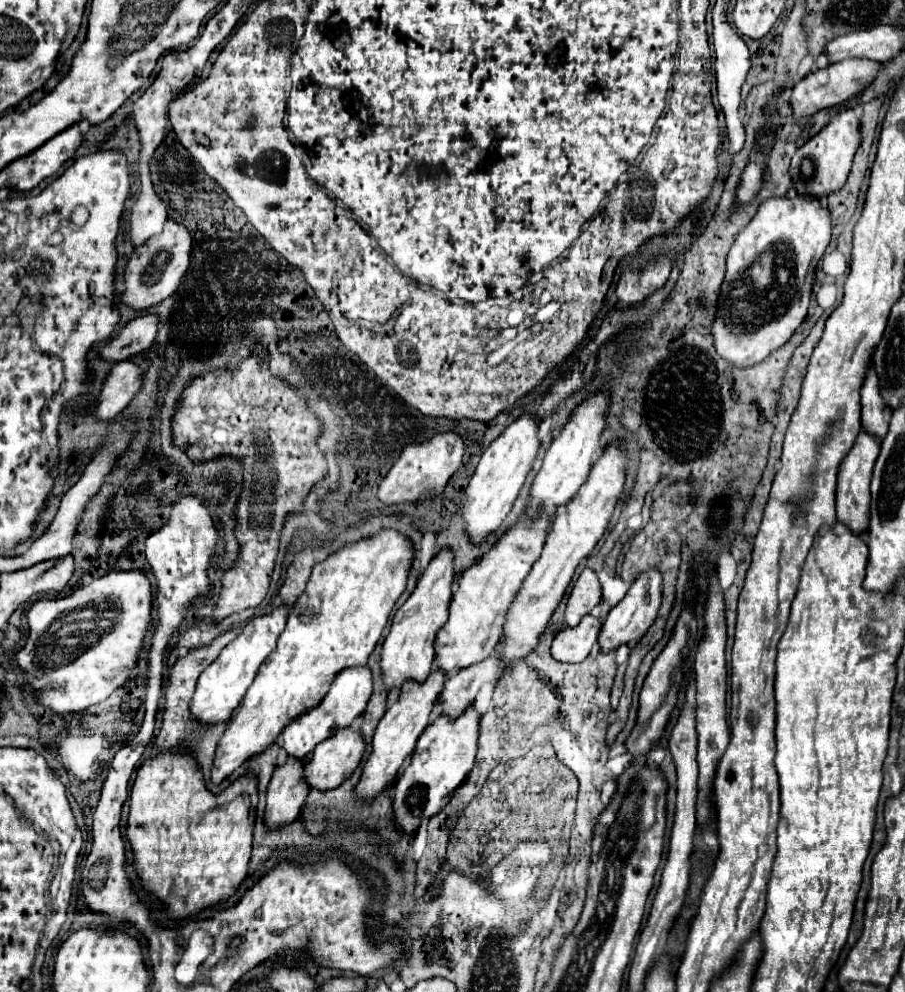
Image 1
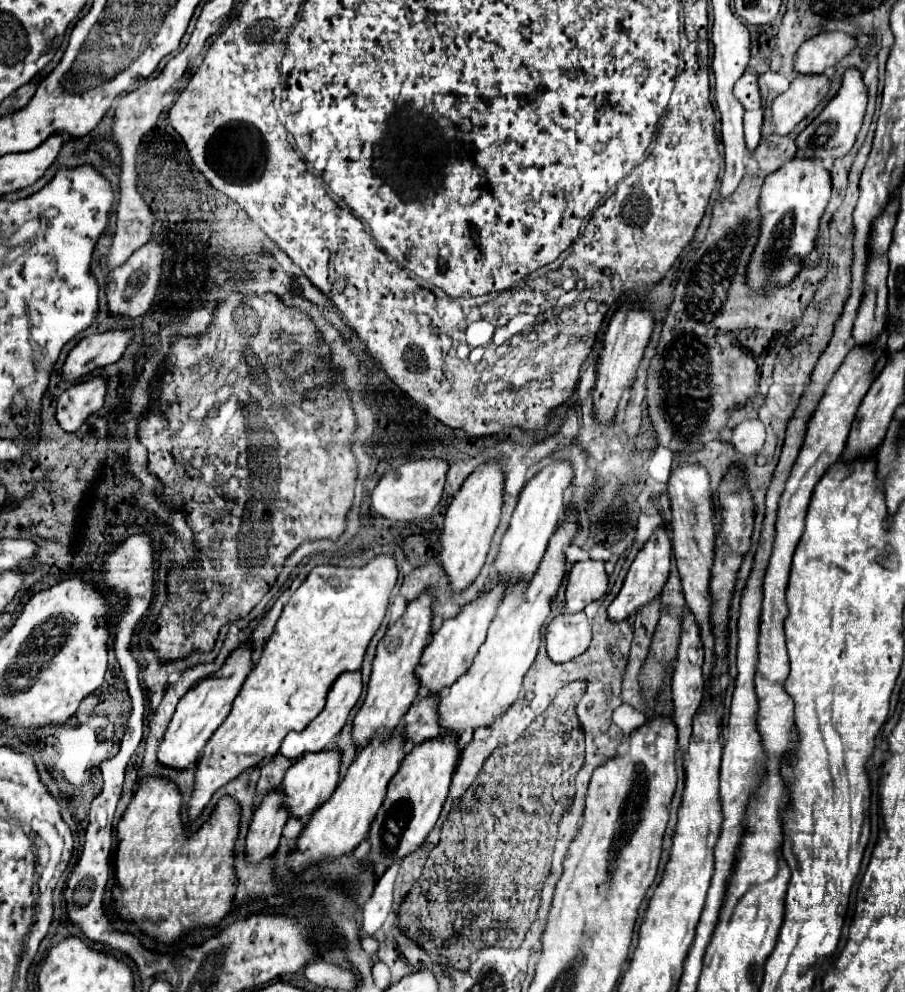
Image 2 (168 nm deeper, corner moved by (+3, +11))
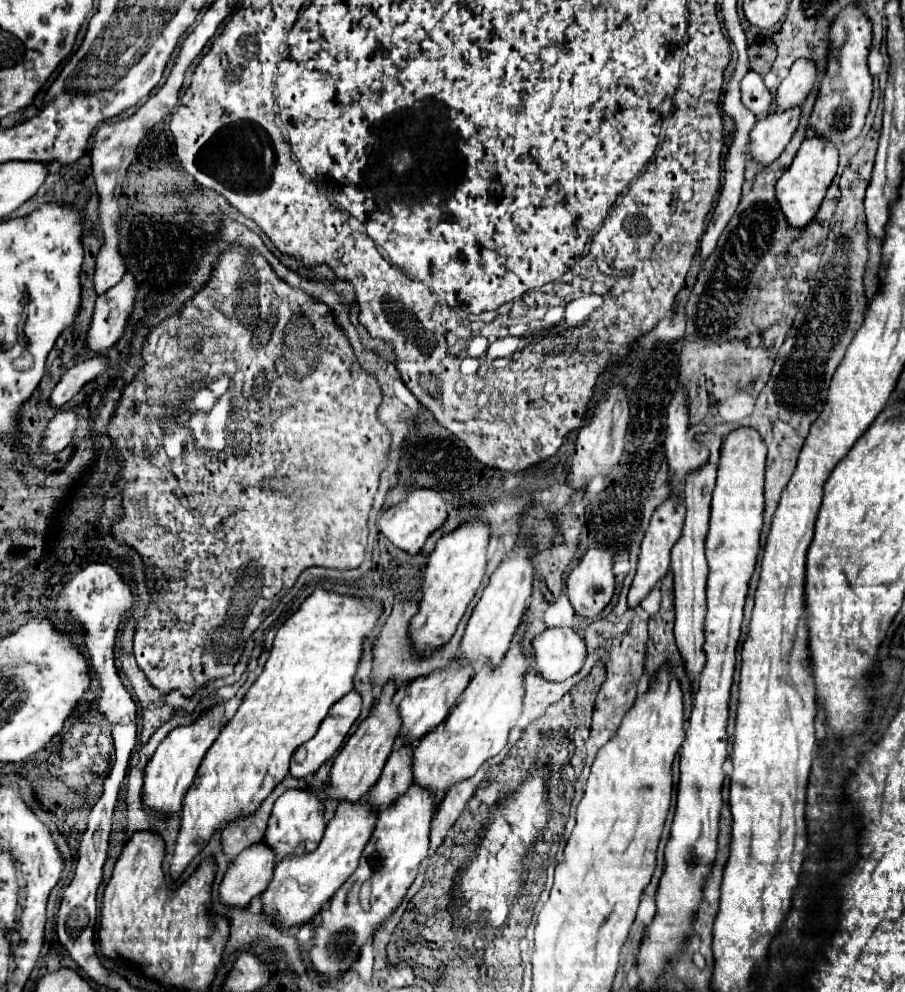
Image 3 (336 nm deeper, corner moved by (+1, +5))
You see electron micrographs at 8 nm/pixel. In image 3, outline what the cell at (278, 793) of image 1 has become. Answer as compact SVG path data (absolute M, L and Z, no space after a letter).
M265 842L243 850L225 872L219 886L219 902L229 908L247 908L255 896L265 892L273 870L275 858Z

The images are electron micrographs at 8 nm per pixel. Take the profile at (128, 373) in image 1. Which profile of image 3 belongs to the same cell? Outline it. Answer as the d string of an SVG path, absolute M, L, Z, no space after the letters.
M61 410L55 414L55 418L47 424L45 436L43 436L43 450L47 454L57 454L71 442L77 428L77 416L73 410Z

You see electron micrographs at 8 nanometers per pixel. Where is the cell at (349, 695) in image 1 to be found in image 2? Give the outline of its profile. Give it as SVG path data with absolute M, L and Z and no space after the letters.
M355 670L355 672L343 672L343 674L335 680L335 684L331 686L331 690L329 690L329 694L327 694L327 704L325 704L323 712L321 712L315 720L311 720L305 730L301 730L301 732L289 732L289 734L287 734L285 740L283 740L283 744L281 744L281 754L283 754L285 758L289 758L289 760L297 760L297 758L303 756L303 752L319 752L319 750L327 748L327 744L333 742L335 734L339 734L341 728L345 726L347 716L349 716L349 712L353 710L353 706L357 704L361 692L363 692L361 672L359 672L359 670Z

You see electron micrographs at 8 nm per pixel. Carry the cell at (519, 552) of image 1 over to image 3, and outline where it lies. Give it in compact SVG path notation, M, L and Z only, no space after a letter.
M453 660L453 664L445 666L445 670L439 670L437 674L431 674L431 676L425 676L425 678L417 678L417 682L411 682L409 686L405 686L403 698L399 702L401 728L399 728L397 738L405 746L413 746L425 734L435 730L447 718L455 700L467 688L471 676L473 676L473 666L461 666L459 660Z

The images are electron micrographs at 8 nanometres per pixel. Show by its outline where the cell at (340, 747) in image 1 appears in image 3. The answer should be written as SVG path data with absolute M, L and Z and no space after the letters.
M309 788L307 790L287 790L283 796L277 798L269 824L267 824L267 832L265 832L265 842L275 852L277 858L303 856L317 848L317 844L323 838L325 826L327 826L323 806L325 806L325 800L321 800Z

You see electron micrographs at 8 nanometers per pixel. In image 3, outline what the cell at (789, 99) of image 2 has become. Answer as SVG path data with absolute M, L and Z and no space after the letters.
M797 108L787 110L785 114L771 114L765 120L759 120L749 132L749 156L761 166L769 166L773 160L777 160L789 144L793 130L797 130L799 114L801 112Z

